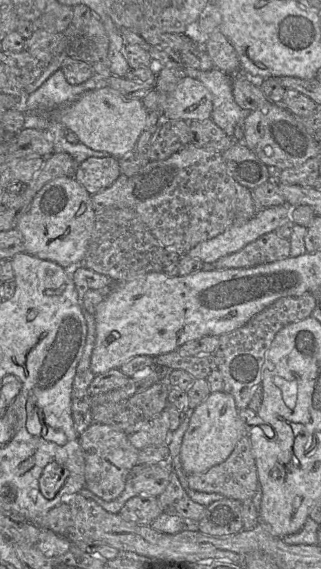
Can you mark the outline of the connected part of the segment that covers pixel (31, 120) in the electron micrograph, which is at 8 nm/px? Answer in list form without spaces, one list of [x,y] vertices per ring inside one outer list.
[[[60,68],[53,73],[39,88],[33,91],[26,100],[24,100],[24,112],[28,114],[27,127],[25,128],[38,128],[49,131],[53,135],[54,153],[68,153],[77,163],[81,163],[89,157],[110,156],[107,152],[95,151],[79,141],[76,143],[69,142],[66,139],[66,127],[51,117],[54,111],[67,104],[73,103],[86,92],[98,87],[106,86],[106,80],[107,79],[100,78],[99,75],[94,74],[92,78],[84,83],[80,85],[72,85],[67,82],[65,75]]]

